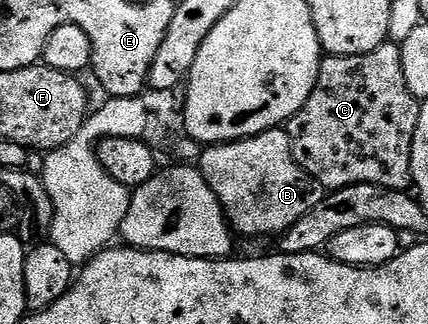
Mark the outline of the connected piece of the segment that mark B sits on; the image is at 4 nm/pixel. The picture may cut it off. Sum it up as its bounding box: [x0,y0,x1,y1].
[200,127,327,237]

